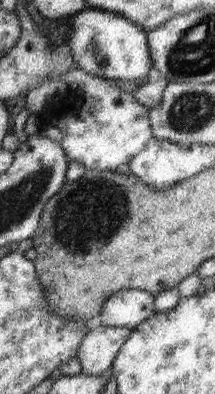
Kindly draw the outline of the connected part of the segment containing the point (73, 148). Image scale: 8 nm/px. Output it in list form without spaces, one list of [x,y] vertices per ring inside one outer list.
[[[79,66],[66,72],[56,80],[44,80],[40,86],[32,88],[25,96],[25,116],[40,119],[43,135],[60,143],[68,155],[68,162],[81,162],[88,170],[117,172],[118,166],[129,163],[145,144],[153,137],[148,120],[149,108],[140,104],[132,92],[126,92],[116,85],[116,82],[94,76]]]

